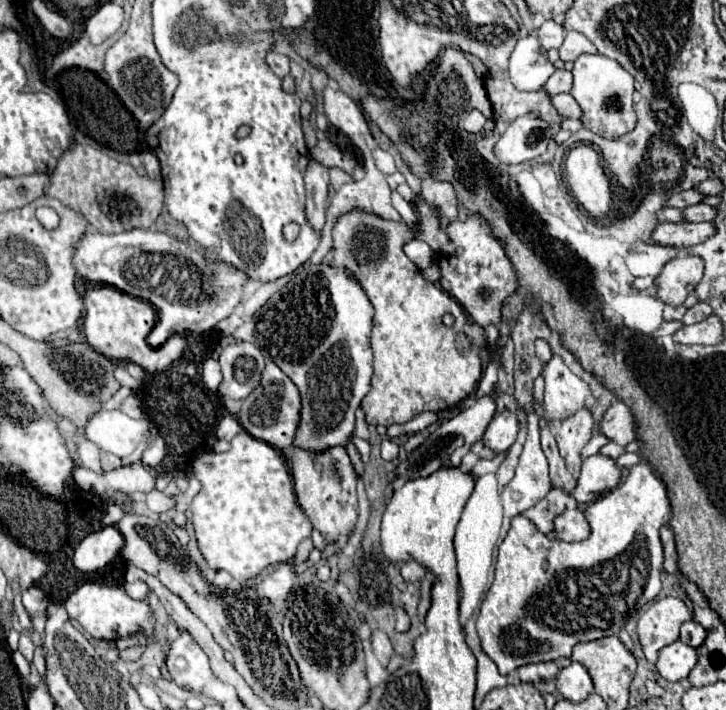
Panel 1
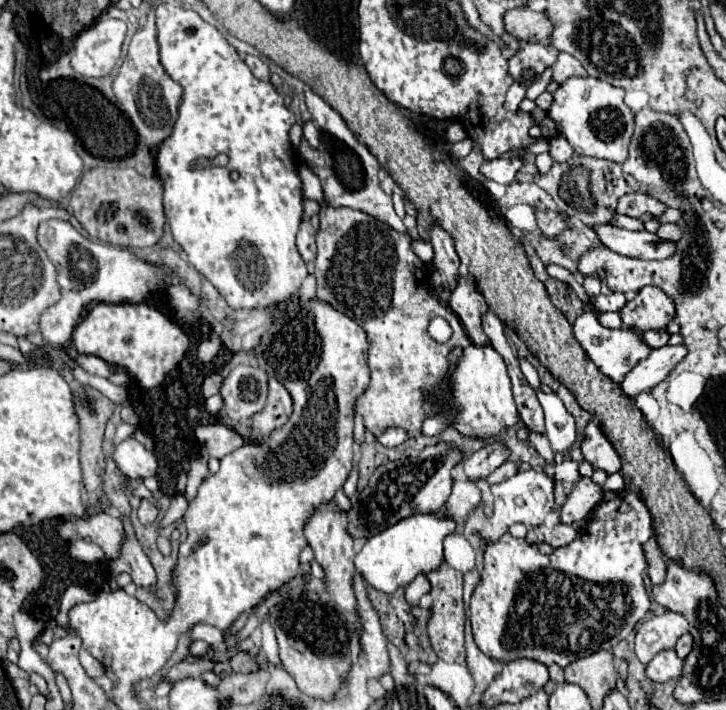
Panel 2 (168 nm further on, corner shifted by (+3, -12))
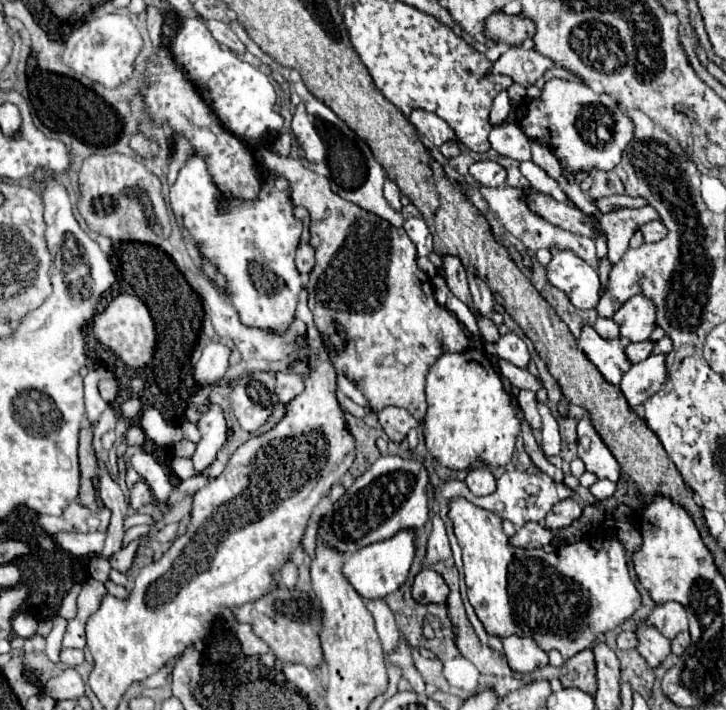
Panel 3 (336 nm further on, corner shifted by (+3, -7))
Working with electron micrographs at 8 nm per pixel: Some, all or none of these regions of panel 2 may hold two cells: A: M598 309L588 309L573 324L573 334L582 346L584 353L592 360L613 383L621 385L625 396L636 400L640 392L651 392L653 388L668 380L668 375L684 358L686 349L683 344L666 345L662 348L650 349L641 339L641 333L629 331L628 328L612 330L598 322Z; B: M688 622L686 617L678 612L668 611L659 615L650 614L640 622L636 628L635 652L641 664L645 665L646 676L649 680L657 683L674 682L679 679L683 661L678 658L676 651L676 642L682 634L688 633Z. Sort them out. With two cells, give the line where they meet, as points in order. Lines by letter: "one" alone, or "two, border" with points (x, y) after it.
A: two, border (651, 349), (646, 357), (624, 377), (620, 382), (621, 384)
B: two, border (672, 649), (660, 649), (644, 664)

